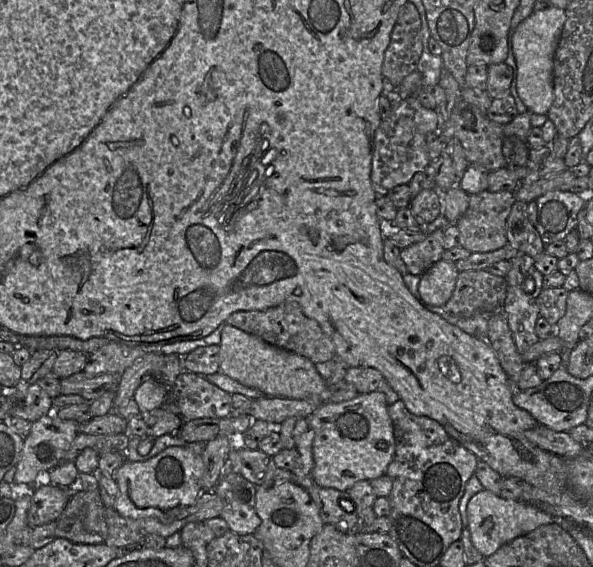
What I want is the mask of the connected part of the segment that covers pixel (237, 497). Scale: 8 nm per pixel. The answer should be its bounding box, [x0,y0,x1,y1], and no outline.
[214,470,261,535]

